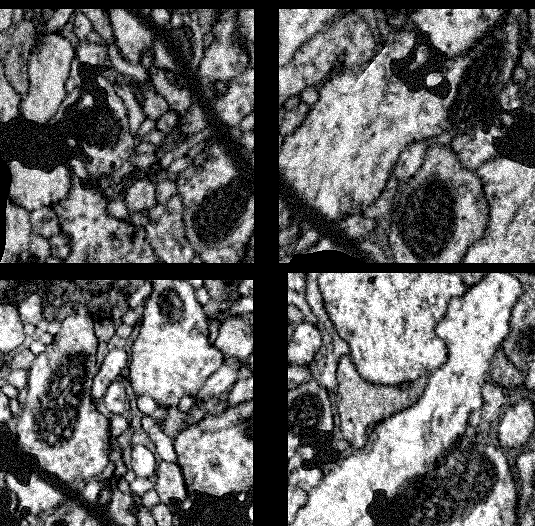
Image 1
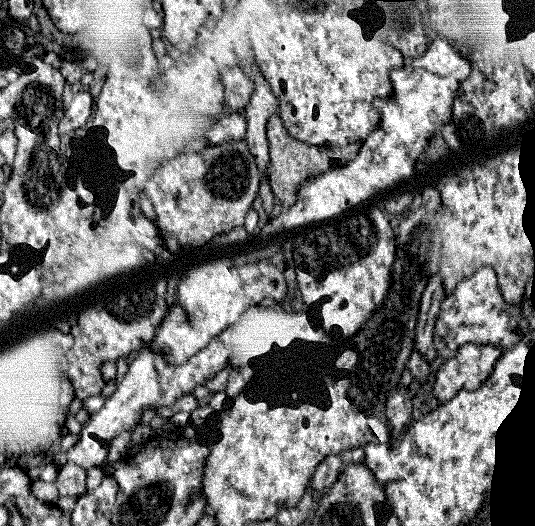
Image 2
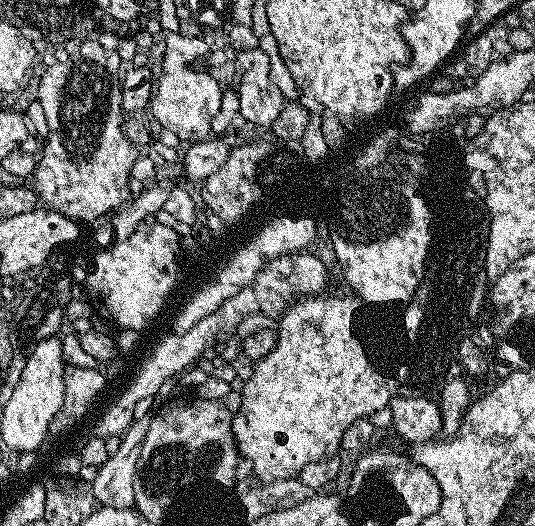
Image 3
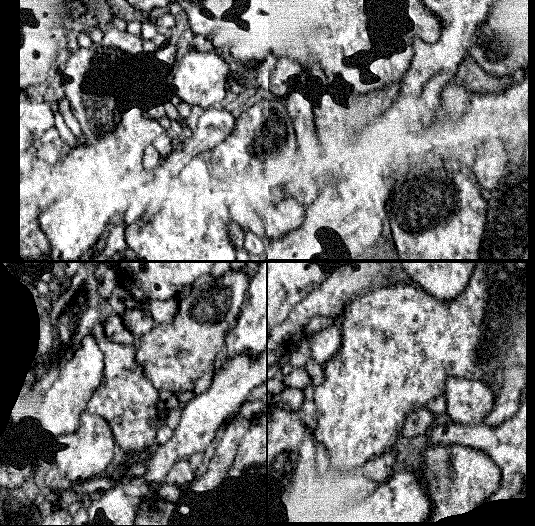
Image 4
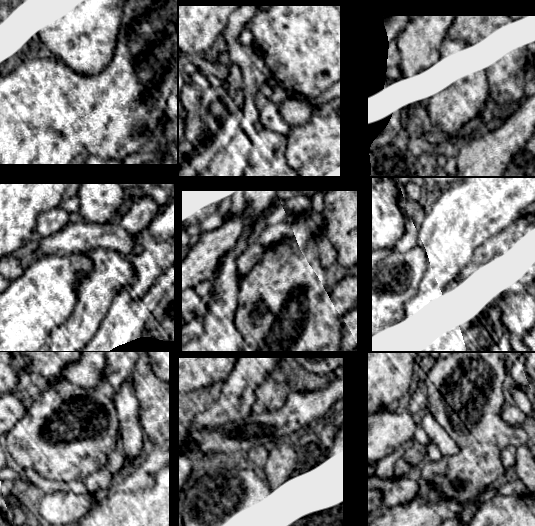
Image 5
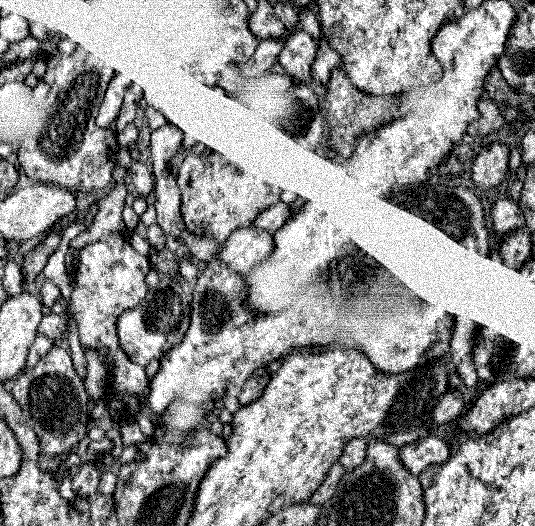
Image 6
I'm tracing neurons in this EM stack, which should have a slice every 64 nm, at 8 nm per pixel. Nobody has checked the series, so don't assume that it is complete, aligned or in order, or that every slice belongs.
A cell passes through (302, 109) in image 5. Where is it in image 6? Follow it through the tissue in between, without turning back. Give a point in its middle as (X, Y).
(53, 326)

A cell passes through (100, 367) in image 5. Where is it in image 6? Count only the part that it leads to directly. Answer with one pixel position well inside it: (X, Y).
(264, 23)

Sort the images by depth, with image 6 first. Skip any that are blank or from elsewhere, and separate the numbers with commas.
6, 1, 2, 3, 4, 5

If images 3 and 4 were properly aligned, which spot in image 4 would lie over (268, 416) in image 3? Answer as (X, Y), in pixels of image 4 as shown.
(336, 416)

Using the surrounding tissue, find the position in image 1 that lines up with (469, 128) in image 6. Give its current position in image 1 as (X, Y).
(475, 417)

